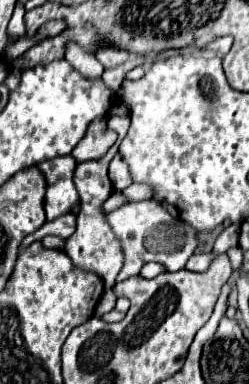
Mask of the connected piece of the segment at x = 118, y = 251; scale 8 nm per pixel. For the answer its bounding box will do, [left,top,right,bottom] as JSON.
[64,118,130,288]

